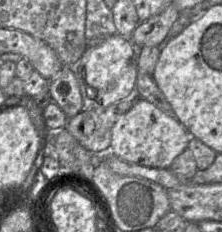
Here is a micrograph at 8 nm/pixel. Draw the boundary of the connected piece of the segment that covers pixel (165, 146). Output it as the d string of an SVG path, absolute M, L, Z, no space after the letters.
M138 98L131 109L114 124L108 153L128 163L150 168L169 169L173 161L188 148L193 137L177 119L168 116L149 101Z

